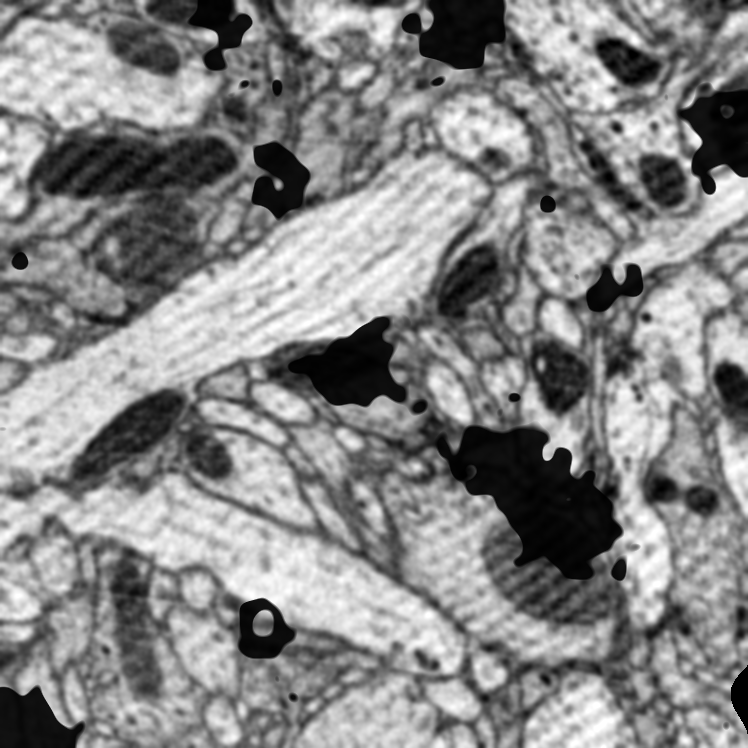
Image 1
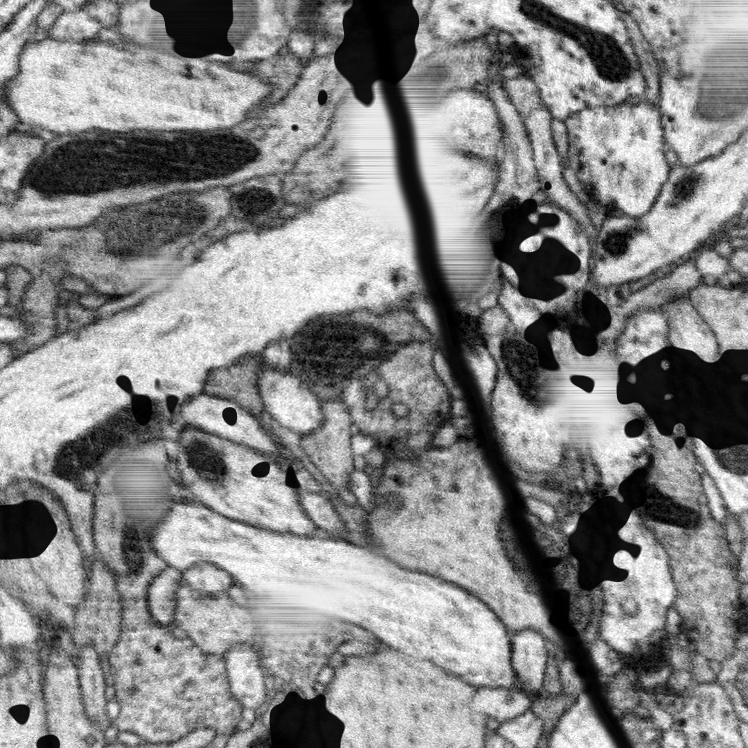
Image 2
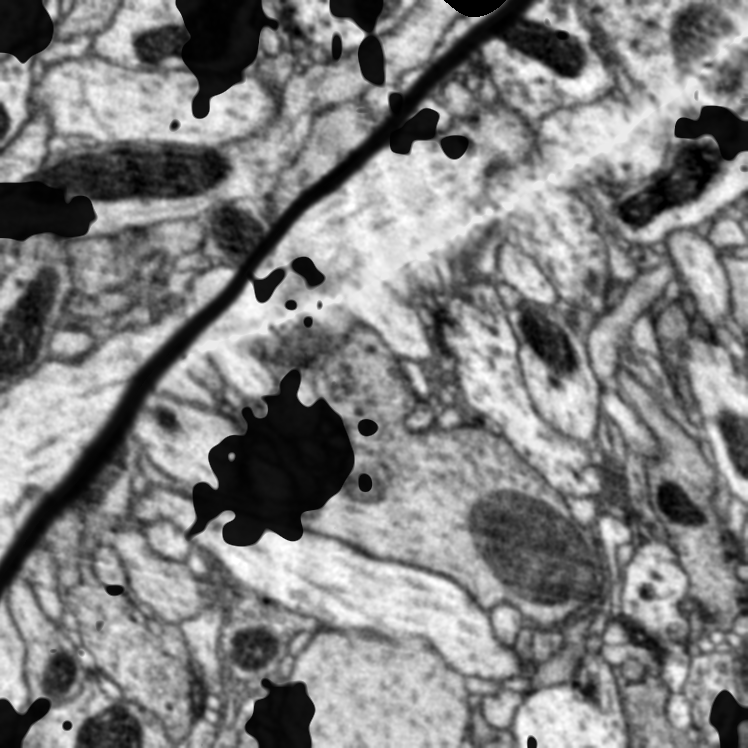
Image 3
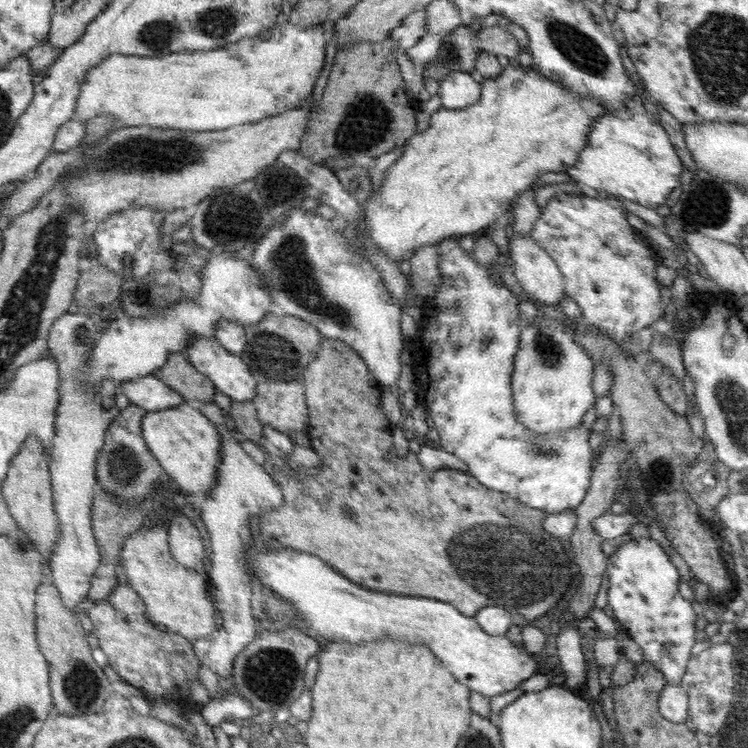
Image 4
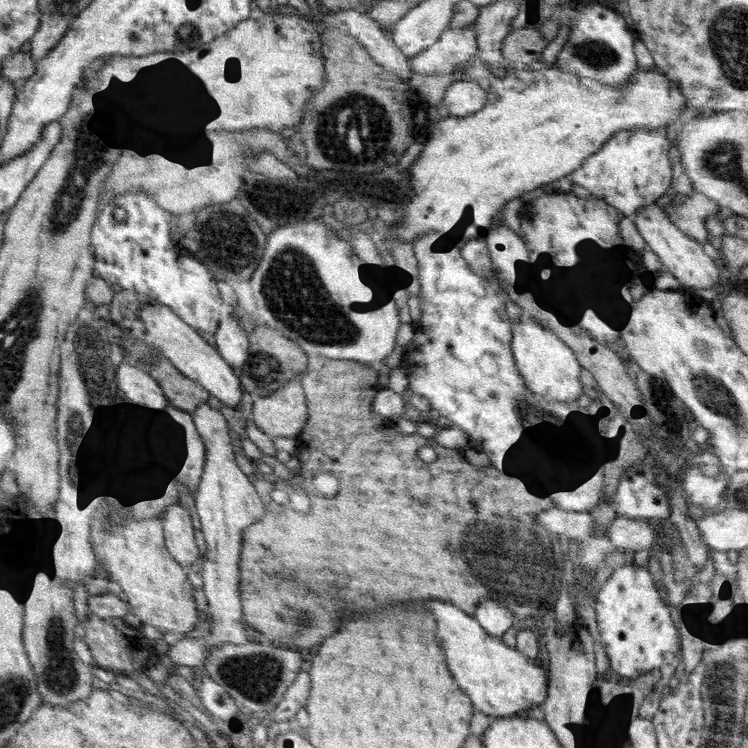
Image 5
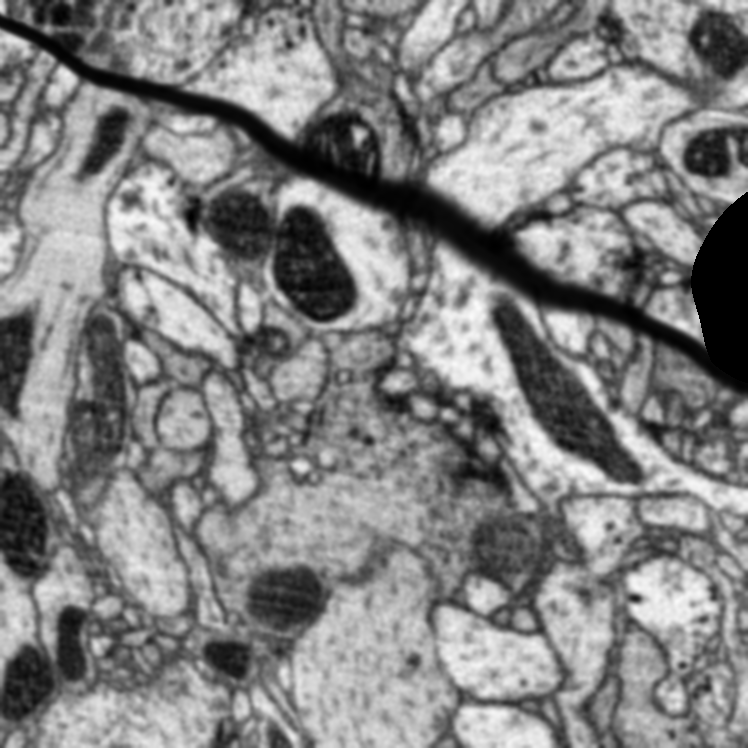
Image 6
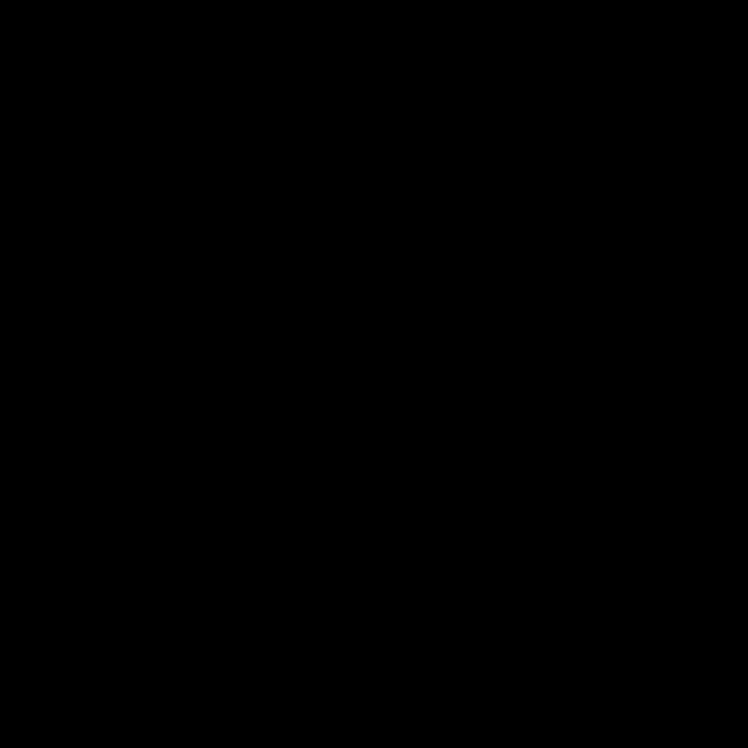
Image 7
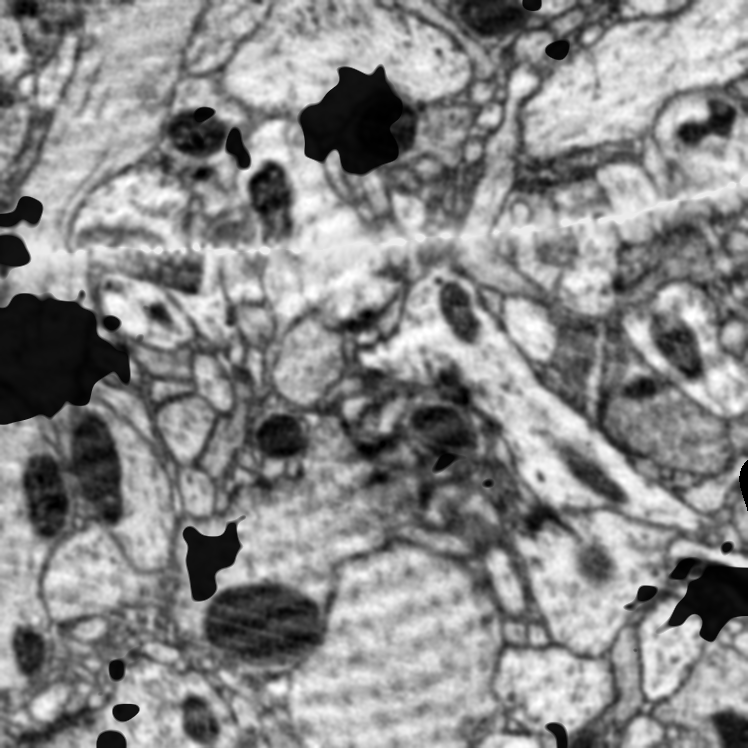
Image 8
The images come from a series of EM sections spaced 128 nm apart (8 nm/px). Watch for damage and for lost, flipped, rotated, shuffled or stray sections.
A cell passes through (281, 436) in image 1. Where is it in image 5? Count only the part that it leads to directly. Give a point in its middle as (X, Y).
(140, 387)

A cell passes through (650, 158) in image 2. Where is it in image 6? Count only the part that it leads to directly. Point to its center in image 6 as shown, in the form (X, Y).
(620, 177)

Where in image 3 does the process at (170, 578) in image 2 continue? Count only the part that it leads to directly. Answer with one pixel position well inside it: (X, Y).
(111, 571)

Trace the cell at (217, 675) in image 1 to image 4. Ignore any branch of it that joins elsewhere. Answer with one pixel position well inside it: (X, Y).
(175, 597)

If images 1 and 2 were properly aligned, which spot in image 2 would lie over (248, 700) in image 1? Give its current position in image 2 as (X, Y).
(272, 666)

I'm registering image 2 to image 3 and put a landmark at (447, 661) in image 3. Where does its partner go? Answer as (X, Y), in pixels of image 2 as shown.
(473, 677)

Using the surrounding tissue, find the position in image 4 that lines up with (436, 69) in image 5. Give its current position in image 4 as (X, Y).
(434, 59)

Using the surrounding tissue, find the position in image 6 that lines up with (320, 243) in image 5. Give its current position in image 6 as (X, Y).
(338, 201)

